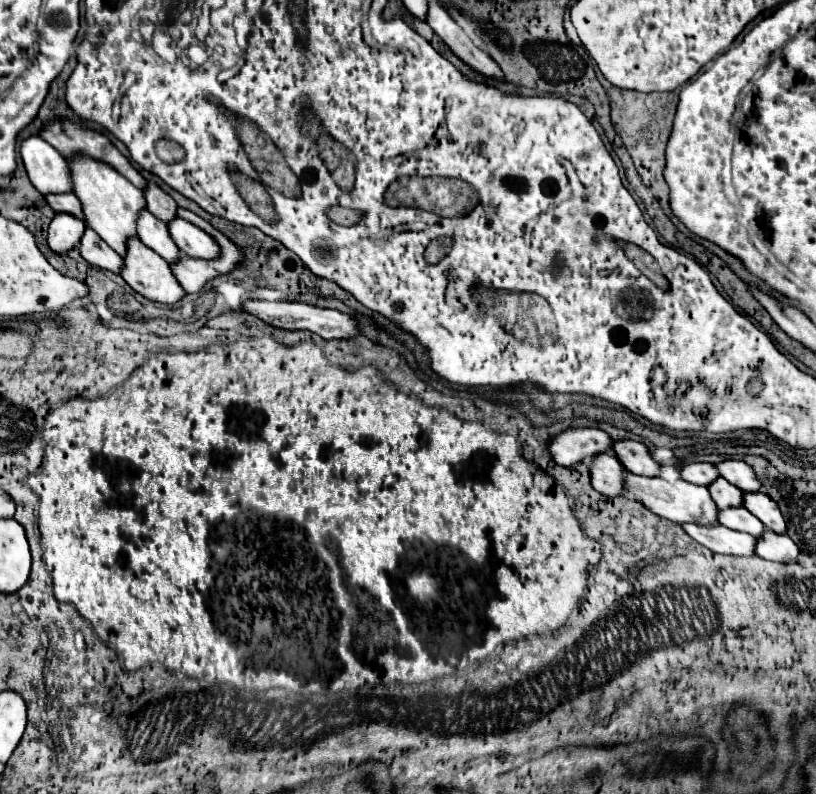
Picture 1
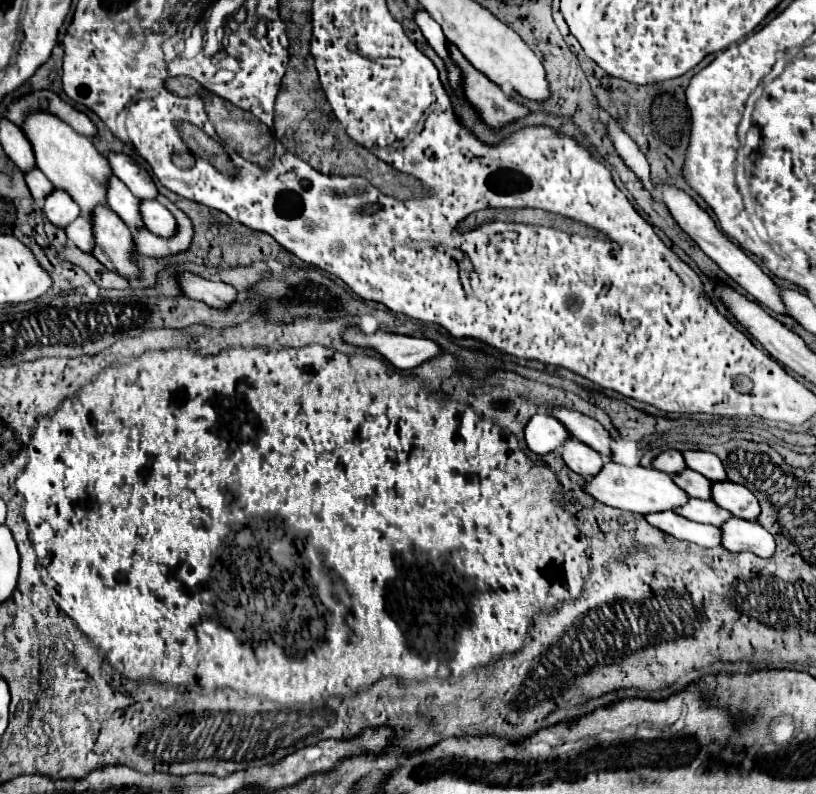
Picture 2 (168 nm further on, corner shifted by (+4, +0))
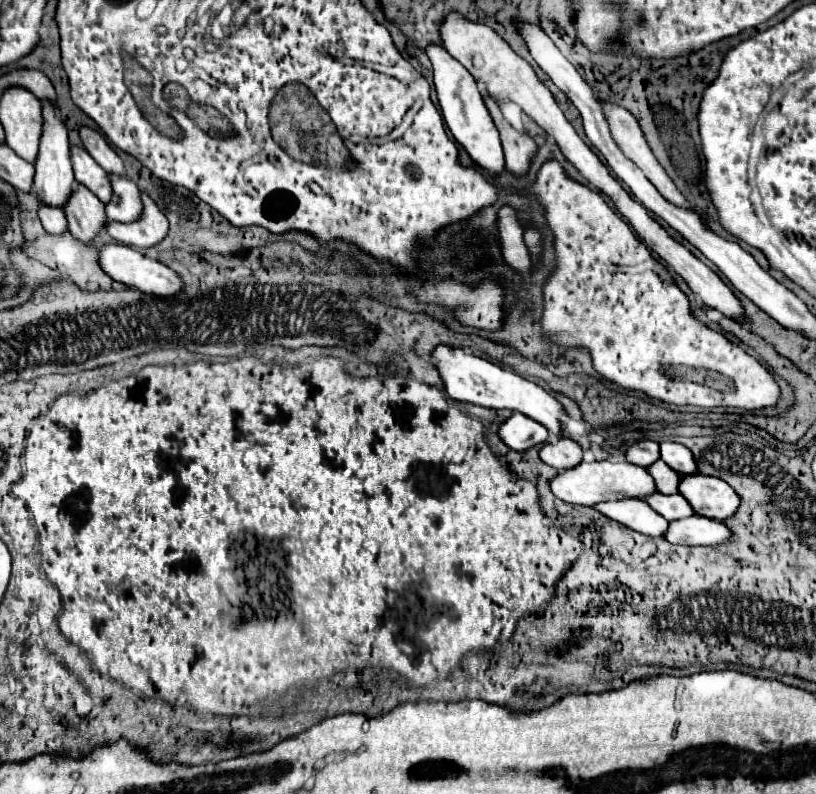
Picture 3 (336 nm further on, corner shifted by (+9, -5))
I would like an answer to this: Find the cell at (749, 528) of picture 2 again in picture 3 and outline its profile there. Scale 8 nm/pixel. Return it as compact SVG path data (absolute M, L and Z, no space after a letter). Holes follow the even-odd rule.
M695 515L669 523L665 537L669 543L677 545L721 545L731 541L733 531L721 521Z

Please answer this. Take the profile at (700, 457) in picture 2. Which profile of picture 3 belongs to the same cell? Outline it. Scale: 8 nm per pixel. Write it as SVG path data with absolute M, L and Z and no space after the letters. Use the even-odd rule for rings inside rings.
M663 441L661 445L661 459L675 469L679 475L697 475L699 469L695 465L695 457L691 455L691 451L679 443L671 443L671 441Z

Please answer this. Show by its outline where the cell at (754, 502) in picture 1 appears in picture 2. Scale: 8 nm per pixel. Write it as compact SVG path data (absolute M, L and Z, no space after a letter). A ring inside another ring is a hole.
M728 480L712 482L710 496L714 504L728 510L736 518L756 520L756 514L760 512L760 504L756 502L756 496L748 492L742 484L734 484Z

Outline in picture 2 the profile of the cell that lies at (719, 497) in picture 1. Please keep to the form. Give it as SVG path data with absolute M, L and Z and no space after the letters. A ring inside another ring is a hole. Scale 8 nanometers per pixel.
M686 468L686 470L682 470L680 474L672 474L672 480L674 480L674 484L680 486L688 496L710 500L710 498L708 498L708 486L712 486L712 484L710 484L708 478L704 478L702 474L696 474L694 470Z

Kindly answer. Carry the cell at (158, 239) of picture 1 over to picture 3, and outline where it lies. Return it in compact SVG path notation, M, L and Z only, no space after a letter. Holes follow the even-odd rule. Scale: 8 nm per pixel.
M83 147L71 149L71 161L77 183L85 185L89 191L93 191L93 195L97 195L103 203L107 203L107 199L111 199L109 175L95 163L95 159Z

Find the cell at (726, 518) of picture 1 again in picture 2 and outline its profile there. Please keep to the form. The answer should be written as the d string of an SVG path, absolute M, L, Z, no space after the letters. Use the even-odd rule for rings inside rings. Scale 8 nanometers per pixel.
M688 498L688 502L676 508L674 512L684 516L686 520L712 524L712 526L720 526L720 522L726 522L728 518L732 518L728 510L720 510L720 506L712 504L710 500L698 500L698 498Z

